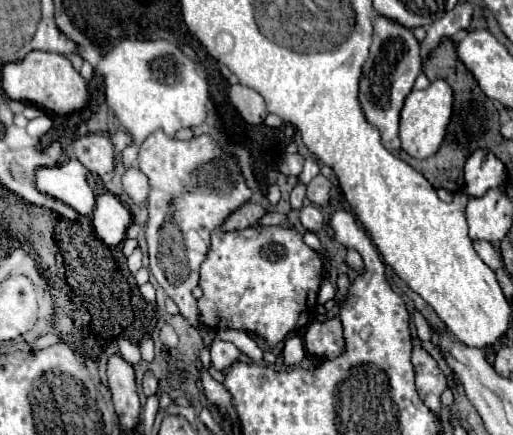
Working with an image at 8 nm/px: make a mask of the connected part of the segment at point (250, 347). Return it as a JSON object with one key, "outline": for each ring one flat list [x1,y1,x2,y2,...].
{"outline":[[221,330,219,332,219,338,221,340,227,340,227,342,233,342,253,362,261,362,263,360,264,351,245,332,239,332,239,330]]}

